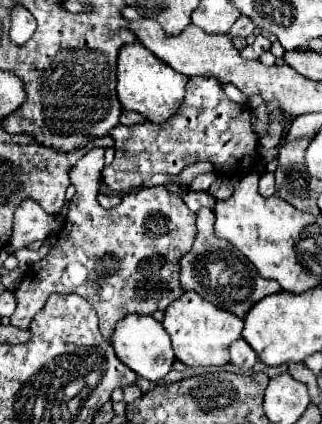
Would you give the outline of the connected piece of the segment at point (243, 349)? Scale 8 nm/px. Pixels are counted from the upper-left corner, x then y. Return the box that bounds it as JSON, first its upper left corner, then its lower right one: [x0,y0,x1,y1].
[230,339,258,371]

